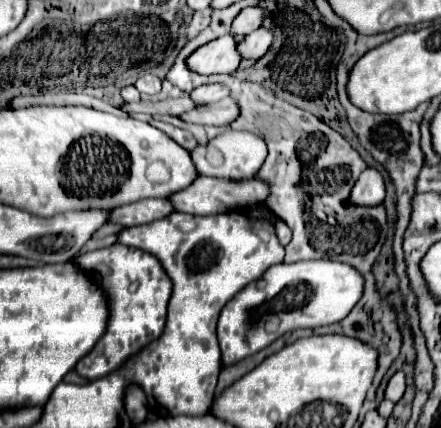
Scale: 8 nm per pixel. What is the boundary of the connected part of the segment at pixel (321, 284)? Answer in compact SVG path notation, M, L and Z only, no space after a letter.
M320 258L268 268L264 278L232 298L218 318L222 366L232 366L260 352L290 330L316 328L344 320L360 302L362 294L364 276L346 262Z

